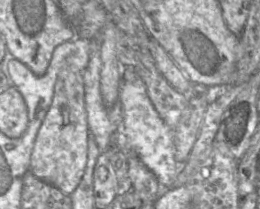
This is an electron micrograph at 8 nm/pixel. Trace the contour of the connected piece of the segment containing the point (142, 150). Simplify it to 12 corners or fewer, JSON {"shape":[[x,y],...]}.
{"shape":[[120,77],[122,121],[114,146],[173,187],[180,172],[174,130],[143,80]]}

